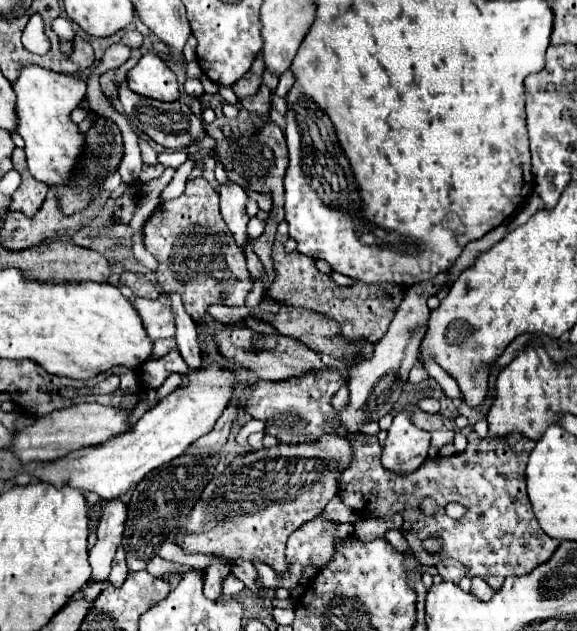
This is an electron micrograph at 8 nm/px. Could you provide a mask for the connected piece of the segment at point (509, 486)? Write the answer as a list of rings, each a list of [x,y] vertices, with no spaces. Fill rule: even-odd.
[[[468,432],[468,446],[464,452],[448,456],[448,458],[432,458],[430,460],[430,476],[394,476],[392,472],[384,470],[380,464],[380,452],[382,446],[376,436],[356,434],[348,436],[352,440],[352,464],[348,470],[344,470],[338,478],[338,496],[340,500],[352,508],[360,518],[384,518],[392,516],[396,512],[402,512],[408,508],[408,524],[416,522],[416,540],[428,538],[428,534],[440,534],[444,538],[444,550],[440,552],[440,558],[456,558],[464,566],[470,568],[470,576],[484,578],[494,590],[500,590],[504,580],[508,576],[524,576],[532,572],[536,566],[544,564],[552,558],[552,552],[560,546],[558,540],[550,538],[542,532],[538,520],[534,518],[532,504],[526,494],[526,480],[524,480],[524,468],[528,462],[528,452],[534,448],[534,440],[528,440],[520,434],[512,434],[506,438],[484,438],[480,440],[476,432]],[[424,496],[436,498],[440,504],[440,510],[436,516],[422,516],[416,512],[416,506],[422,502]],[[450,502],[458,502],[468,508],[468,514],[454,520],[446,514],[444,506]]]

